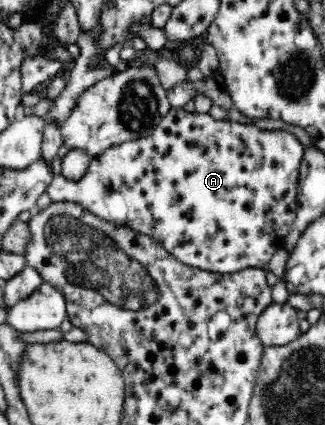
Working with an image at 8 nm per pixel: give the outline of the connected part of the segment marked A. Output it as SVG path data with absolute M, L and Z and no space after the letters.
M172 107L169 114L166 114L157 128L153 130L151 136L112 146L104 153L92 157L87 172L84 172L84 176L76 182L65 178L62 174L56 175L46 192L54 202L75 202L102 220L151 236L158 245L162 244L164 250L172 254L176 261L197 269L217 273L235 273L247 268L260 269L272 259L278 250L285 249L286 236L296 218L297 186L304 154L305 147L302 142L294 134L285 132L283 129L267 130L230 120L214 120L209 113L189 112L184 108Z

